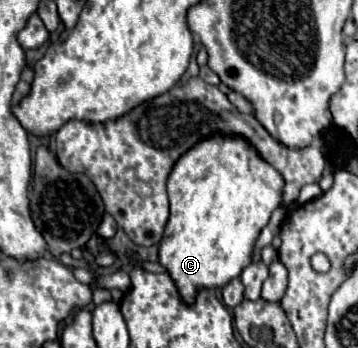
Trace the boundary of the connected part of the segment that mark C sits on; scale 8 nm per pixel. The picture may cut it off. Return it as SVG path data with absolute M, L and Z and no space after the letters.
M226 136L226 140L202 140L198 148L192 148L174 164L174 172L168 178L168 198L170 220L160 240L158 262L174 280L182 302L194 304L200 290L224 288L252 262L258 234L282 200L282 176L270 164L258 160L258 152L246 140L234 140L234 136Z

